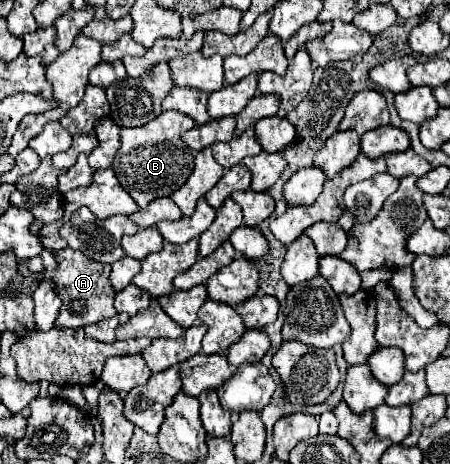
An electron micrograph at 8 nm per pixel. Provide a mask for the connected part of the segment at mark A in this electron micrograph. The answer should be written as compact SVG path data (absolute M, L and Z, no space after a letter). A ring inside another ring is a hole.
M44 248L40 258L44 264L44 270L38 272L38 280L50 278L62 300L56 326L78 328L78 326L86 326L92 322L100 322L104 318L112 318L116 314L116 310L114 310L116 292L108 280L108 274L110 274L108 264L94 262L94 260L86 258L82 252L72 250L72 248L64 248L64 250L46 250Z

